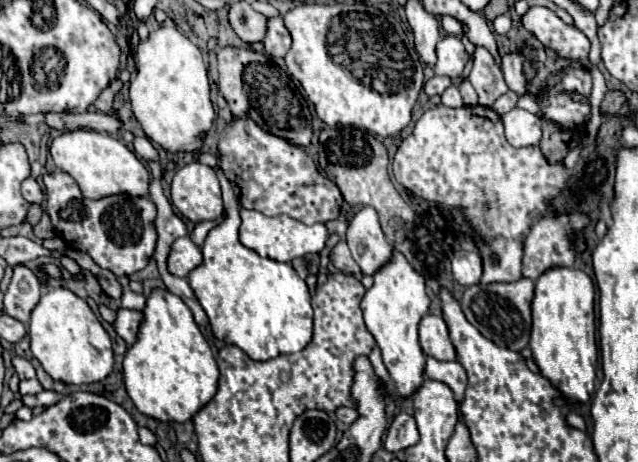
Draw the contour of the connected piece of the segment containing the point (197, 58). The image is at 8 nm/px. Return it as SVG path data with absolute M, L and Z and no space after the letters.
M164 23L150 33L148 41L140 41L136 49L136 69L138 69L136 79L130 81L130 101L134 117L142 125L146 137L150 141L156 141L168 153L178 153L178 151L200 153L204 147L202 133L208 133L212 129L216 113L210 101L206 63L198 47L192 45L190 39L184 37L172 23Z

